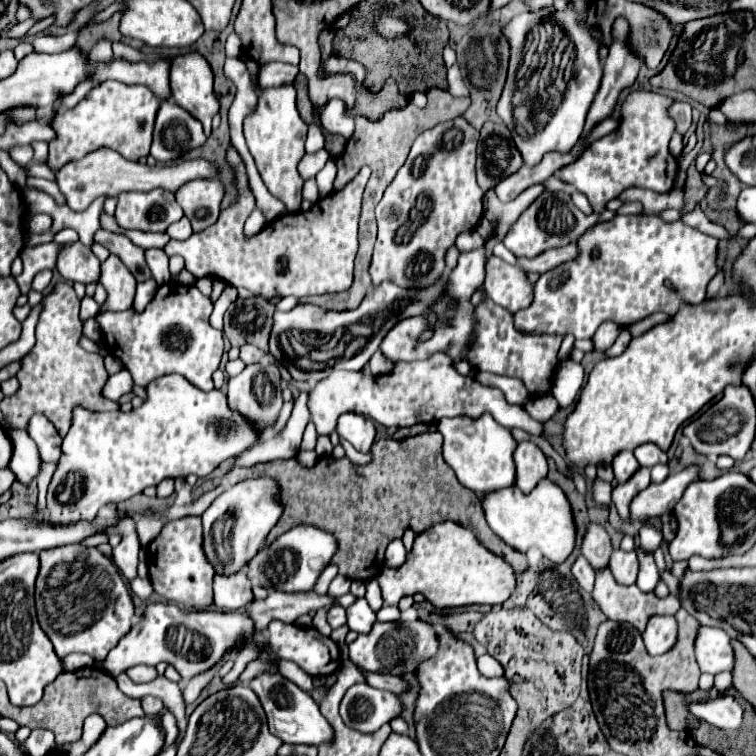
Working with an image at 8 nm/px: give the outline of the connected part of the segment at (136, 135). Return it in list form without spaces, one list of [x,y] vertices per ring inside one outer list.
[[[103,81],[81,103],[77,103],[73,109],[63,111],[53,121],[57,139],[49,143],[49,167],[59,169],[65,163],[81,159],[99,147],[111,147],[131,161],[147,157],[159,105],[161,101],[157,99],[157,95],[145,85]]]

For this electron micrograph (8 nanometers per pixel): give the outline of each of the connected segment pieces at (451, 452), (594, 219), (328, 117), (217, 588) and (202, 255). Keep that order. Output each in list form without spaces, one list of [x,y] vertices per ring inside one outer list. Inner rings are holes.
[[[481,415],[479,419],[441,419],[437,423],[437,431],[443,435],[443,457],[463,487],[483,495],[515,485],[513,453],[517,449],[517,441],[511,437],[511,431],[501,427],[491,415]]]
[[[543,193],[539,199],[535,199],[529,205],[529,209],[523,211],[523,215],[517,219],[517,223],[509,229],[509,233],[503,239],[503,243],[515,257],[533,259],[533,257],[541,255],[547,249],[565,247],[565,245],[577,241],[591,225],[609,221],[613,215],[615,213],[611,213],[611,211],[603,211],[599,215],[597,213],[585,215],[585,213],[581,213],[575,207],[575,203],[571,201],[569,193]]]
[[[329,99],[319,109],[319,119],[321,119],[321,125],[325,130],[329,129],[330,133],[339,133],[345,139],[349,139],[355,131],[353,117],[349,115],[349,111],[341,99]]]
[[[239,571],[237,575],[231,577],[215,575],[213,593],[215,593],[215,607],[219,611],[241,611],[253,603],[251,581],[245,575],[245,571]]]
[[[235,147],[227,149],[227,163],[235,171],[233,187],[237,189],[237,199],[221,211],[213,227],[195,233],[185,241],[171,239],[165,245],[165,253],[169,257],[181,255],[185,259],[185,269],[191,271],[197,279],[211,275],[231,283],[233,287],[245,287],[251,293],[261,293],[263,297],[309,297],[347,291],[353,283],[357,221],[371,169],[361,167],[361,171],[341,191],[333,191],[319,199],[309,211],[285,213],[269,221],[257,235],[247,237],[243,233],[243,225],[255,209],[255,195],[249,185],[245,161]]]

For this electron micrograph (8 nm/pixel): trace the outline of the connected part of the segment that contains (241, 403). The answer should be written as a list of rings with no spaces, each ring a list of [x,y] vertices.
[[[255,363],[247,365],[243,373],[237,377],[231,377],[227,383],[227,397],[229,397],[229,407],[237,411],[245,421],[251,423],[251,427],[259,433],[273,429],[277,423],[279,411],[283,407],[283,397],[281,397],[281,375],[277,365],[273,363]]]

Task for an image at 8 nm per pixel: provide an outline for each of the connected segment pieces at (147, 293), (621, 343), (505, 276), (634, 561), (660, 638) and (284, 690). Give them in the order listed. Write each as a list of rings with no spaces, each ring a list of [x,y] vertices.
[[[149,279],[149,281],[145,281],[145,283],[137,283],[137,295],[135,295],[133,307],[135,307],[137,311],[143,311],[143,309],[147,307],[147,303],[153,299],[157,287],[159,287],[159,285],[157,285],[155,279]]]
[[[623,329],[623,331],[619,333],[619,337],[617,337],[617,341],[613,343],[613,347],[605,351],[605,355],[607,355],[607,357],[617,357],[617,355],[621,355],[621,353],[623,353],[623,351],[625,351],[625,349],[629,347],[629,343],[631,343],[631,339],[633,339],[633,337],[631,337],[631,333],[629,333],[627,329]]]
[[[492,256],[485,265],[485,293],[497,305],[511,313],[529,307],[533,301],[533,284],[529,283],[524,272],[516,266]]]
[[[621,549],[613,551],[611,561],[609,561],[609,569],[615,577],[617,583],[621,585],[635,585],[637,583],[637,571],[639,571],[639,559],[637,553],[625,553]]]
[[[653,617],[643,633],[649,655],[663,655],[677,643],[677,619],[675,617]]]
[[[259,675],[251,681],[251,689],[257,693],[257,697],[263,703],[263,709],[265,709],[267,721],[269,721],[269,729],[283,743],[319,747],[321,743],[333,741],[333,727],[321,715],[319,705],[313,701],[313,697],[307,691],[299,689],[289,679],[285,679],[283,675]]]

